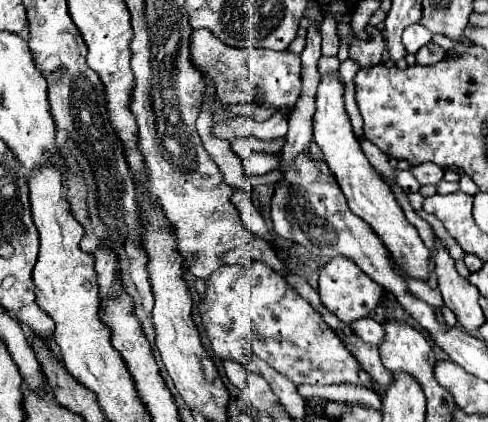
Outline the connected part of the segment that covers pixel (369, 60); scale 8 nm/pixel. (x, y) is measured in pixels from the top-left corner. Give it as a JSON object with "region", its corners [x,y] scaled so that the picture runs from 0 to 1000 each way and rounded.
{"region":[[[754,59],[750,64],[750,78],[754,78],[754,92],[750,97],[734,97],[725,88],[721,102],[717,102],[717,135],[730,140],[742,159],[775,154],[779,140],[783,140],[787,116],[791,116],[787,88],[783,88],[783,78],[770,64],[758,64]]]}

